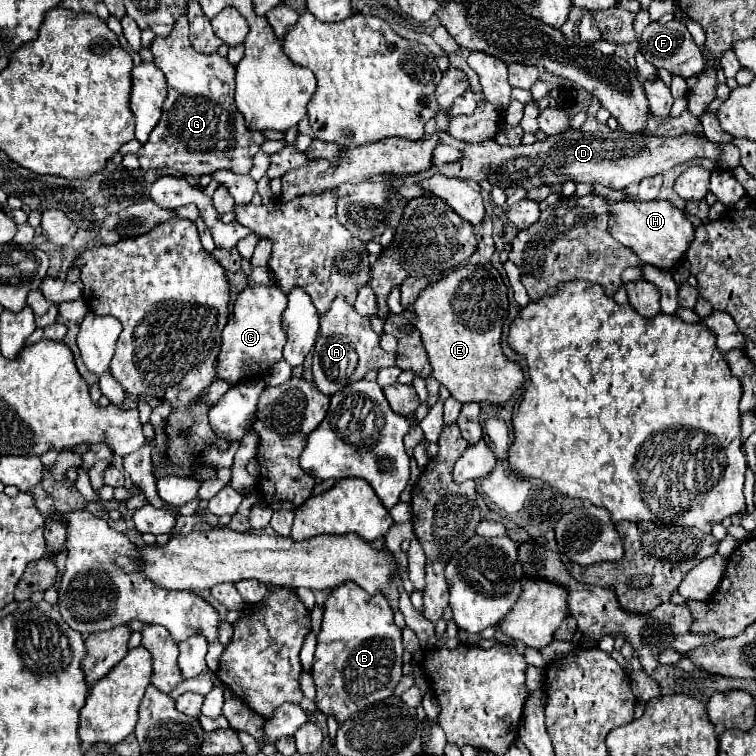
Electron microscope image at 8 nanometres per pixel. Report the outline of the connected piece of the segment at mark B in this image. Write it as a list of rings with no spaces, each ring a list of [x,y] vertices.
[[[345,583],[331,591],[329,599],[325,601],[325,615],[323,625],[317,635],[317,651],[313,661],[313,681],[317,687],[315,705],[319,711],[327,715],[335,715],[339,723],[347,721],[357,709],[363,709],[373,703],[381,703],[393,695],[395,685],[401,681],[401,629],[393,623],[393,611],[385,599],[385,595],[369,595],[357,583]]]

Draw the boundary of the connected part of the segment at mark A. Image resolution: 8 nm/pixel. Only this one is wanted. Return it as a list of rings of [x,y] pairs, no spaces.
[[[341,295],[331,303],[327,315],[321,317],[319,335],[313,349],[313,381],[321,393],[333,395],[345,385],[363,379],[371,369],[393,367],[395,359],[395,353],[381,349],[379,335],[371,329],[369,319],[359,315],[355,307],[349,305]]]

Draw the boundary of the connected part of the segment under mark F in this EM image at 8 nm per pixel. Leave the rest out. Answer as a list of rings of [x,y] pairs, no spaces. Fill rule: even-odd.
[[[677,19],[669,23],[649,23],[639,39],[639,49],[651,65],[665,67],[669,73],[683,77],[699,75],[705,67],[705,59],[691,33]]]

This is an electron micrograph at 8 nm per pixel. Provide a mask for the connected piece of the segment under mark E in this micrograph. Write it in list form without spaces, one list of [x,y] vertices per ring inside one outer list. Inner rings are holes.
[[[465,265],[451,271],[447,277],[431,283],[413,303],[417,313],[417,329],[423,337],[423,347],[433,367],[433,377],[449,389],[461,403],[505,403],[517,389],[523,387],[523,371],[519,363],[509,361],[501,351],[501,329],[507,319],[507,285],[501,273],[491,265]]]

